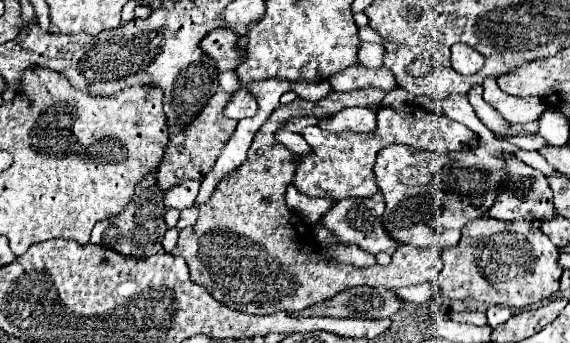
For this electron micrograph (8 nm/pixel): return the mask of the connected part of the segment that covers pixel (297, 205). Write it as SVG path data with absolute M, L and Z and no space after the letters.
M290 185L288 193L286 193L286 203L294 213L298 213L304 219L310 219L312 223L316 223L322 215L326 215L326 211L336 201L334 199L322 199L322 197L306 197L294 185Z

